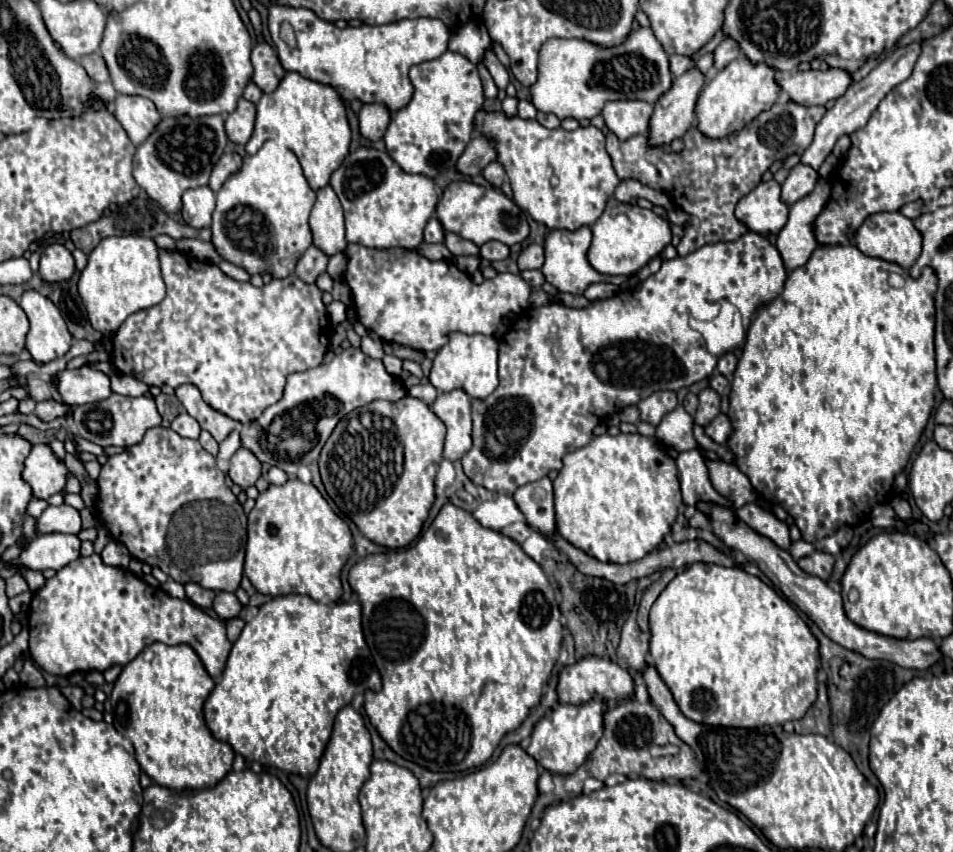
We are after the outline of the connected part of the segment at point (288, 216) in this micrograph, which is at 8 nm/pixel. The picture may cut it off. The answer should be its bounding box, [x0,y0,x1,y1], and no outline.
[210,140,316,280]

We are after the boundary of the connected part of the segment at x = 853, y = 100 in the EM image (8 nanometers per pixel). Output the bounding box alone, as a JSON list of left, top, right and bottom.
[800,42,920,170]

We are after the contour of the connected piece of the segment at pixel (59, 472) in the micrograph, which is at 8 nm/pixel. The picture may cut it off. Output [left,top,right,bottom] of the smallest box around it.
[22,444,70,498]

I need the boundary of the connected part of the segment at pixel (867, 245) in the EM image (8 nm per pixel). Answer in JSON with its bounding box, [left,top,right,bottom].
[856,212,922,268]

